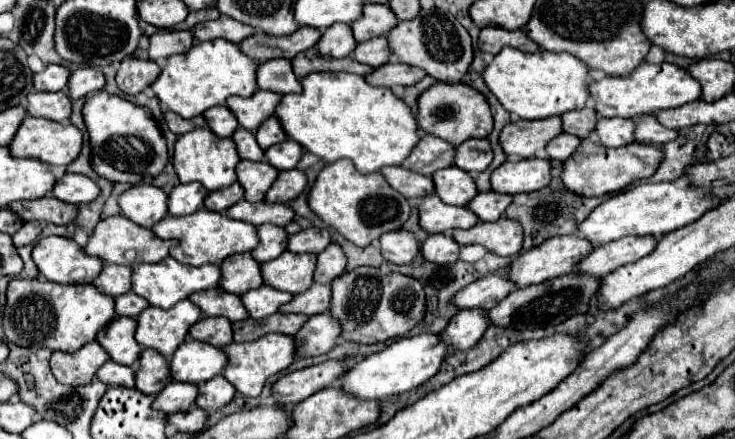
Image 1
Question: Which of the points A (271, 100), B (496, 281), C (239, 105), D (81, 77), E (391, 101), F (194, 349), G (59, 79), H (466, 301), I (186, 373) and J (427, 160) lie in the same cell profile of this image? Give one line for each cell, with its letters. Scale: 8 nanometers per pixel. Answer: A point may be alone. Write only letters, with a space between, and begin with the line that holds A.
A C
B H
D
E
F I
G
J

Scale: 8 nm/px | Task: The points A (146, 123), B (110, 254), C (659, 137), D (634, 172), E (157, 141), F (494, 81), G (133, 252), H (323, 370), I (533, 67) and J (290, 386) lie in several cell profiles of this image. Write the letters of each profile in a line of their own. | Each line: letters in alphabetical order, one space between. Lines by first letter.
A E
B G
C
D
F I
H J

